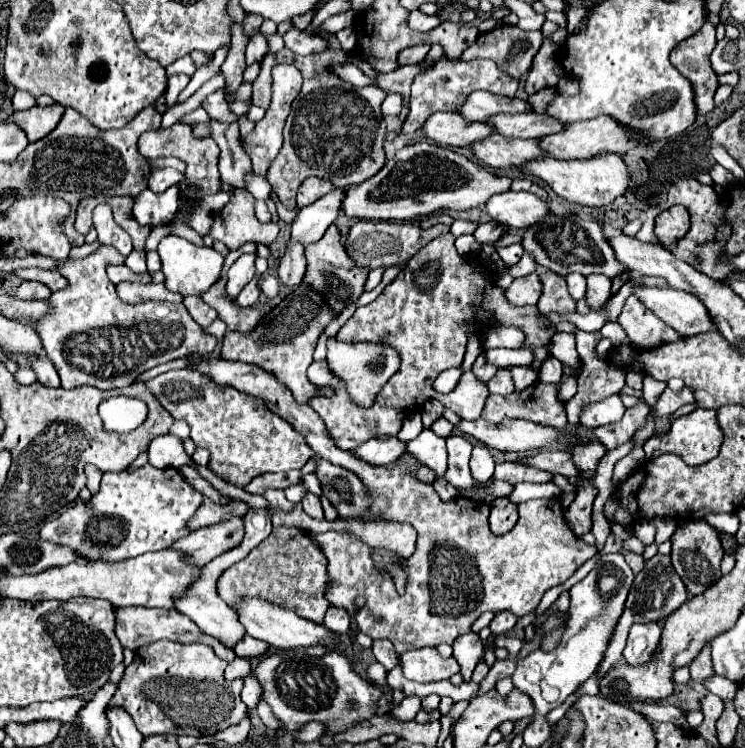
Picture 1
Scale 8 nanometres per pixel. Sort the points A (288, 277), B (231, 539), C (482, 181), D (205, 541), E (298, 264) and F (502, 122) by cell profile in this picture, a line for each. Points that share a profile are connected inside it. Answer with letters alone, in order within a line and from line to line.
A E
B D
C
F

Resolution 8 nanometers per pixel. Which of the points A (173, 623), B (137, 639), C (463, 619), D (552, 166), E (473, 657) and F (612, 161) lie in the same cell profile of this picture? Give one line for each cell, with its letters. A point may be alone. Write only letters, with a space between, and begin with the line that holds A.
A B
C
D F
E

